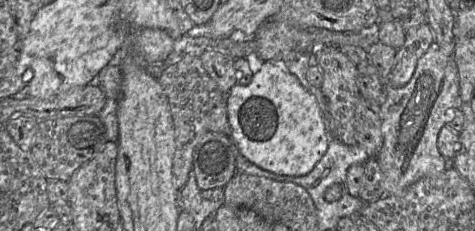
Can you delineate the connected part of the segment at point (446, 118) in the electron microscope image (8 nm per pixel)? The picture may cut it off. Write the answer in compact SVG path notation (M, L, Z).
M436 43L419 59L406 85L393 87L385 83L385 101L381 105L383 145L376 158L384 176L385 195L400 195L419 179L445 171L445 158L438 150L437 141L440 130L454 117L459 96L454 53L444 54Z

